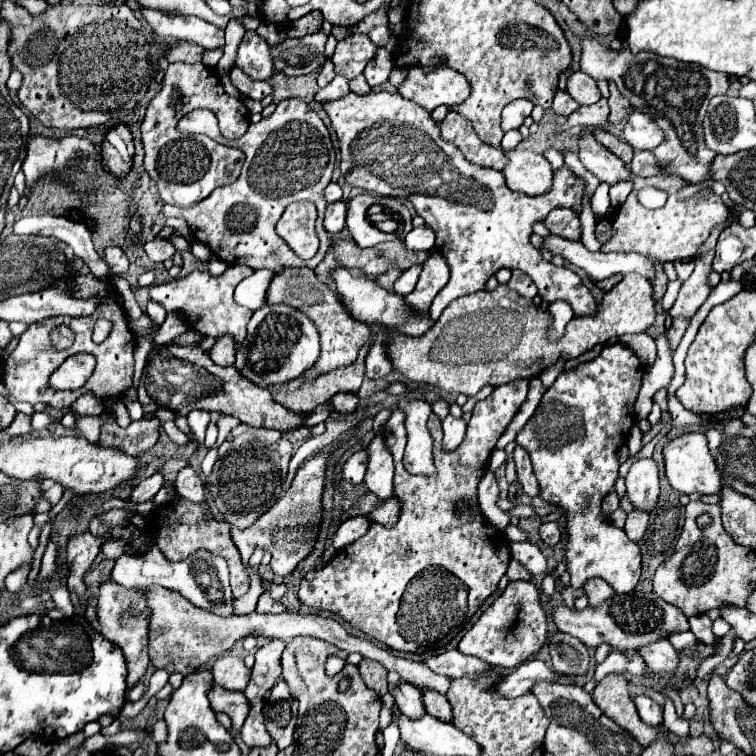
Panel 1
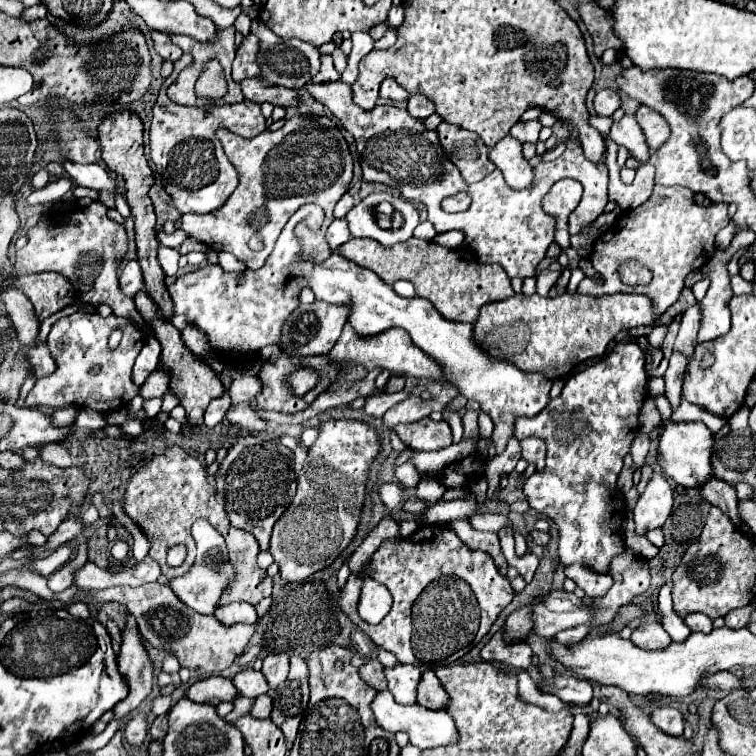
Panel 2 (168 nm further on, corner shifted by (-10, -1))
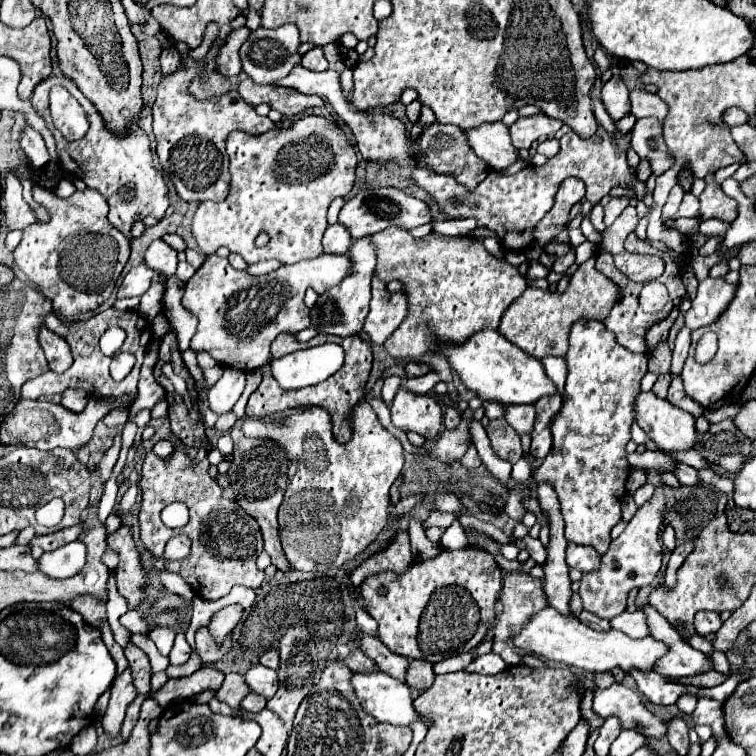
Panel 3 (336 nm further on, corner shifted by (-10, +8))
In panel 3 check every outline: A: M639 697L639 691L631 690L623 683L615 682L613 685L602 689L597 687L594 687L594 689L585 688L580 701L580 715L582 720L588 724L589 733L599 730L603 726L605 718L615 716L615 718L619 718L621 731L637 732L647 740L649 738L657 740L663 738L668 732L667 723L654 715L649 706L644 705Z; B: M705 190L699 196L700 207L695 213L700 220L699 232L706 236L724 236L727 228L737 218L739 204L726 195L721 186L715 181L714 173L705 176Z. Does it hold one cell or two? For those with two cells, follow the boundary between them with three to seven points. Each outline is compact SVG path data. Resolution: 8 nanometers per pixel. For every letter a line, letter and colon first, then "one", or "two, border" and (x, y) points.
A: two, border (593, 689), (592, 707), (604, 718)
B: two, border (700, 221), (716, 217), (731, 223)

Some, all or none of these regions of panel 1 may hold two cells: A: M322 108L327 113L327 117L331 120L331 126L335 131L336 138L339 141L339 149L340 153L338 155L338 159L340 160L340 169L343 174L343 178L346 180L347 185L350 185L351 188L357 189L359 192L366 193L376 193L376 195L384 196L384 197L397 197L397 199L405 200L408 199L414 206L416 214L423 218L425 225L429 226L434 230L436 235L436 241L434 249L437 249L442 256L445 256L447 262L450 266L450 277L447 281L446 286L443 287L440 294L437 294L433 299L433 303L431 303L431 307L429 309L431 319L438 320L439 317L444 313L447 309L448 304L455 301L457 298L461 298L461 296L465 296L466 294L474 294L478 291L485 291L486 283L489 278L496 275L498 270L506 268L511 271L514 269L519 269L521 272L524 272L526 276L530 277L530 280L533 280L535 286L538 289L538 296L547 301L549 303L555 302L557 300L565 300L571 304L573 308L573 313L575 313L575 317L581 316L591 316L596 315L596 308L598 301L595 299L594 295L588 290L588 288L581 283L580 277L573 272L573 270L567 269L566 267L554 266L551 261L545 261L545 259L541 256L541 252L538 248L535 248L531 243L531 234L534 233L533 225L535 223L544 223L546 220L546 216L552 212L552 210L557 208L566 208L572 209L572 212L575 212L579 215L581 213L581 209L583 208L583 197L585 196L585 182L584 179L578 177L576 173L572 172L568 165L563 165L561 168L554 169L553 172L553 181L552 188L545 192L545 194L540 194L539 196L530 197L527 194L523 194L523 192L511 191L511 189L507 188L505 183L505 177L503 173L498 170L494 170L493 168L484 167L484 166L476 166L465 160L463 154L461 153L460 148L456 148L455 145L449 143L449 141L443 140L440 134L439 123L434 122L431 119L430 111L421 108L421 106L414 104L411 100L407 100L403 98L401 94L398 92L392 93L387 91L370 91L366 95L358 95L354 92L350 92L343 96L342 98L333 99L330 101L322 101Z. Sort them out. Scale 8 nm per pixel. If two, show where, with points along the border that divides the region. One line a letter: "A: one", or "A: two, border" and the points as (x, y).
A: one

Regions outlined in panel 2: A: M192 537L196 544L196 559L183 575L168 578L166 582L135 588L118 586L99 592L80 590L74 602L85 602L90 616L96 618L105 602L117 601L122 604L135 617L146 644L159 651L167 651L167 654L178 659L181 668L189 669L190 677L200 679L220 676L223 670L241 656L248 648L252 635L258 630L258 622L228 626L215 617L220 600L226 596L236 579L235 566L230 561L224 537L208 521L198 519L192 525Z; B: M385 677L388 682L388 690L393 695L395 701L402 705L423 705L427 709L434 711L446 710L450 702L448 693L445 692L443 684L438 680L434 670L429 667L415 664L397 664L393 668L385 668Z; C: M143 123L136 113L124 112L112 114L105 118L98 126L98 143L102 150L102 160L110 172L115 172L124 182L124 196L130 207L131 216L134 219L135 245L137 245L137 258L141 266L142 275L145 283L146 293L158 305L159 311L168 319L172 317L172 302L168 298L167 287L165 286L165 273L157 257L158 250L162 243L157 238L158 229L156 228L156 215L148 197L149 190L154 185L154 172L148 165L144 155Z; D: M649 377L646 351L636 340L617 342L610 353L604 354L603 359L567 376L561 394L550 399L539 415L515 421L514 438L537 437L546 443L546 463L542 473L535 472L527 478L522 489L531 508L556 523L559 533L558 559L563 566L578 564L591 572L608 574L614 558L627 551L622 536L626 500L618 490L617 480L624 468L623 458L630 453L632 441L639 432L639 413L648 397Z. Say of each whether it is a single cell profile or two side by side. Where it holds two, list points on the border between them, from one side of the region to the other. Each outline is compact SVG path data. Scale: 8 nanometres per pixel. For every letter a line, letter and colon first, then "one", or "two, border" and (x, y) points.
A: two, border (166, 581), (169, 588), (189, 607), (200, 613), (214, 614)
B: two, border (424, 669), (416, 689), (417, 703)
C: one
D: one

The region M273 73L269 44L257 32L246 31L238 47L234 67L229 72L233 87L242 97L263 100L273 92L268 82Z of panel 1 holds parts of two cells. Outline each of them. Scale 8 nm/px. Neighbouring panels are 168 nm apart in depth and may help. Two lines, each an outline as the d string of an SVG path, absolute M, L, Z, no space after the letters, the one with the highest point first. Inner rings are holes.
M246 31L238 47L234 67L253 80L269 81L274 73L269 44L257 32Z
M233 67L229 72L229 77L233 87L237 88L242 97L252 98L252 100L263 100L273 92L273 87L268 81L253 80L241 69Z

